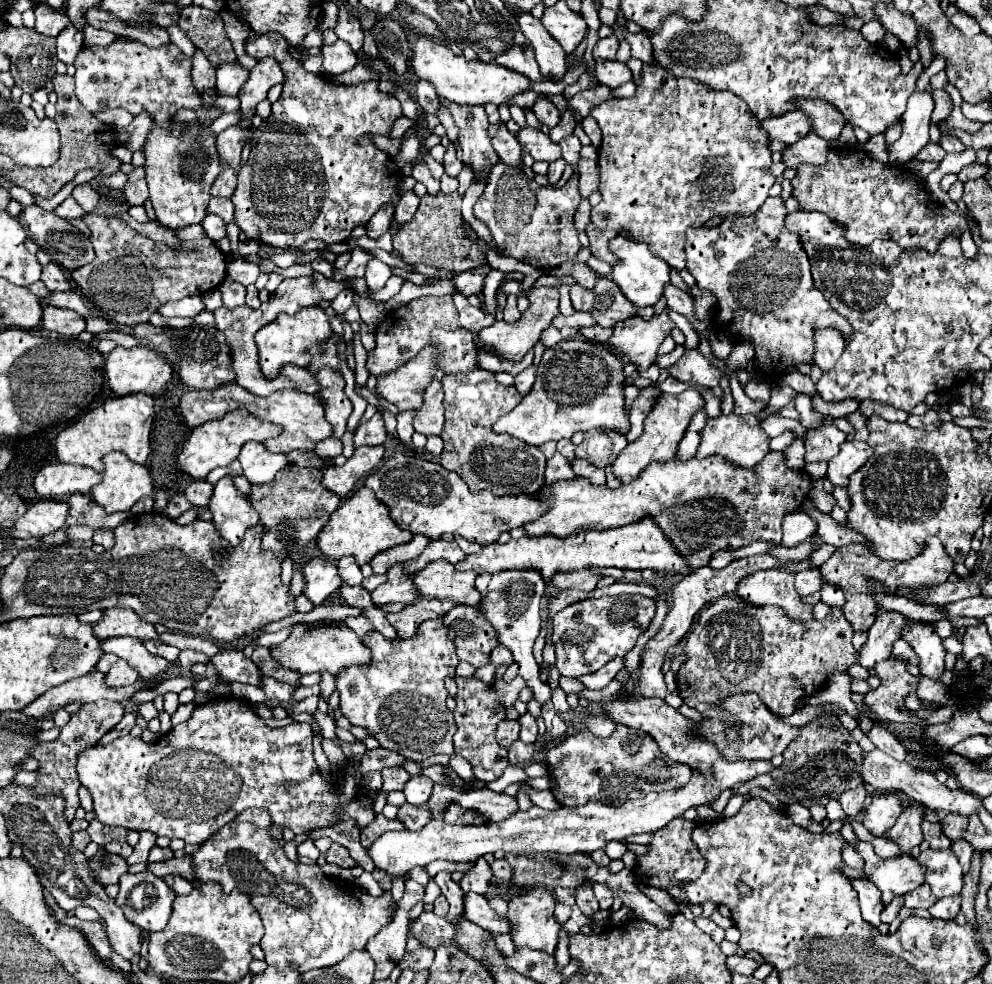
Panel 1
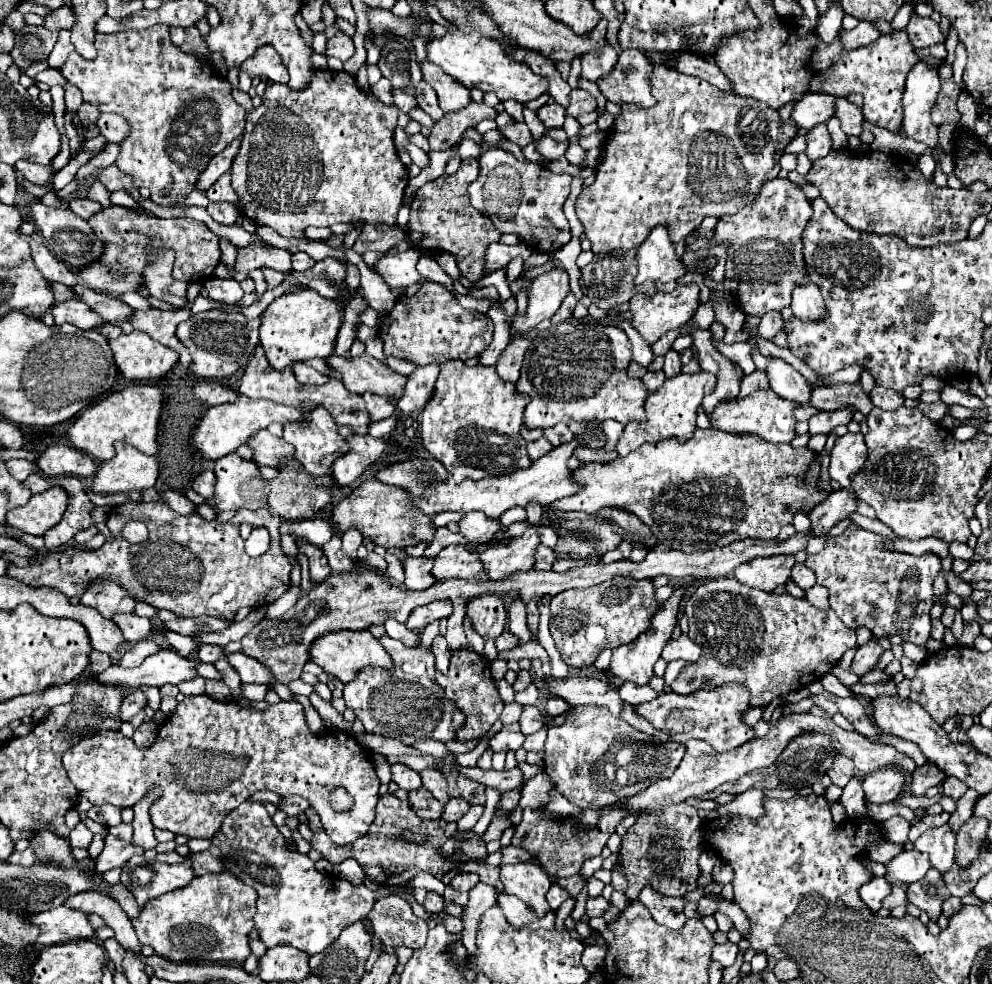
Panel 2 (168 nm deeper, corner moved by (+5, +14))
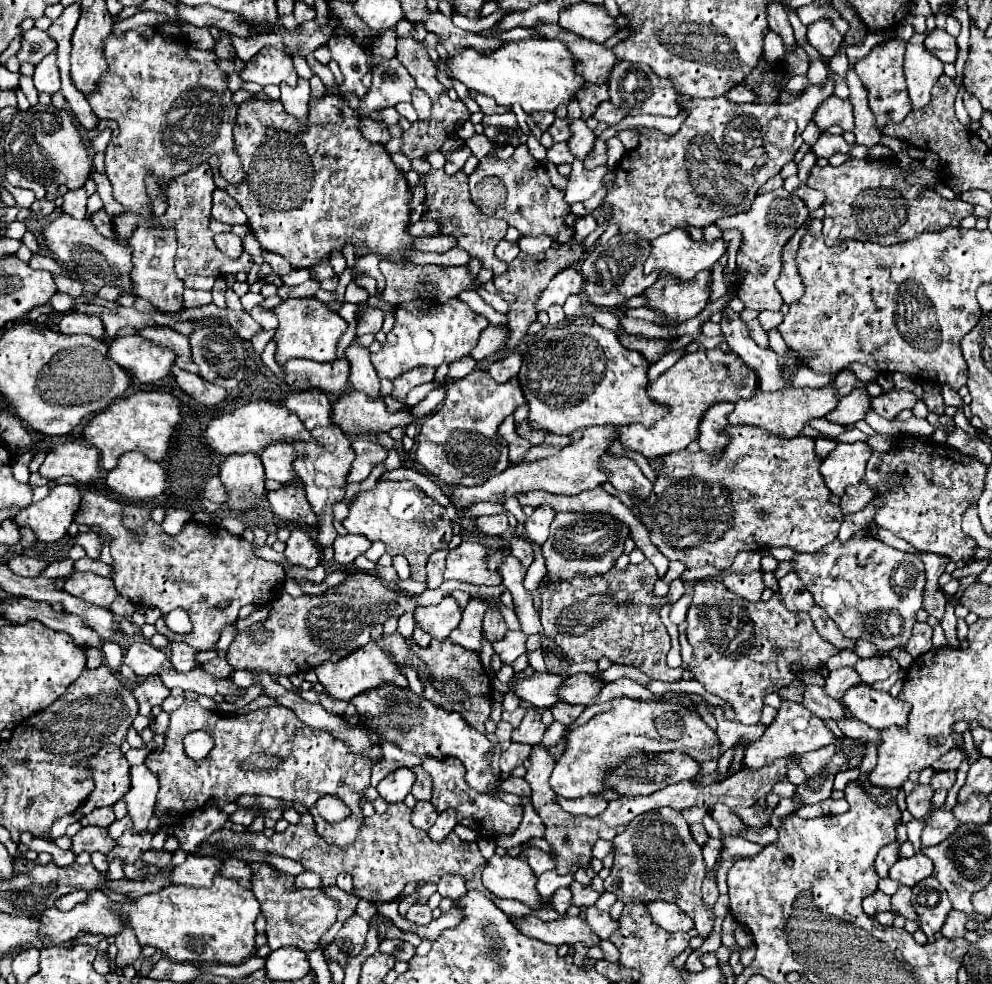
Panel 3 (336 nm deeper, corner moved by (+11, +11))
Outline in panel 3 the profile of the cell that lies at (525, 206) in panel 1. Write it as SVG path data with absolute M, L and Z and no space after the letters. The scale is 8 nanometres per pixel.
M519 145L515 153L507 159L489 159L483 157L479 167L469 177L471 201L489 217L505 219L511 227L515 227L523 237L549 235L555 241L563 243L573 237L573 231L565 227L563 219L571 211L571 205L563 199L565 191L557 189L543 163L533 161L527 145Z

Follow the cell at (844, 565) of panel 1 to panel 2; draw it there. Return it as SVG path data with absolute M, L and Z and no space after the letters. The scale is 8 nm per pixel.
M851 524L841 536L835 536L827 542L827 546L809 556L805 564L815 572L817 584L823 584L829 590L829 606L835 610L835 614L843 620L849 628L869 628L879 638L889 636L901 636L907 642L913 642L921 648L927 646L931 640L931 606L933 606L933 580L941 570L941 558L937 554L897 554L891 550L885 550L881 546L873 546L873 534L867 530Z

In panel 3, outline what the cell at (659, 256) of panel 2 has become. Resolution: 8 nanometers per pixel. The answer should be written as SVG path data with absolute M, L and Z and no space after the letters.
M673 229L671 233L665 233L665 235L657 237L655 241L651 241L651 245L653 245L653 249L651 249L649 259L645 261L645 273L651 273L653 269L659 269L659 271L667 271L669 275L679 277L681 281L689 281L699 271L711 269L713 263L717 263L719 257L727 251L727 243L723 239L717 239L713 243L693 241L691 235L685 229Z

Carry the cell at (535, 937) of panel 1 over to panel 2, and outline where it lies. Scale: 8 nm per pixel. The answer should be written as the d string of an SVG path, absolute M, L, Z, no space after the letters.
M535 862L501 866L501 882L507 894L521 898L539 918L543 918L551 908L545 894L551 888L551 878Z

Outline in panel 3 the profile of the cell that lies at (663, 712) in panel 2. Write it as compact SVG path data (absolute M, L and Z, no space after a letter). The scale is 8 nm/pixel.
M625 697L613 699L609 711L597 713L583 727L567 733L565 753L557 759L551 773L551 787L559 797L565 799L613 791L613 787L607 783L607 777L613 769L627 763L627 757L635 753L665 751L681 751L703 763L719 757L719 739L717 733L711 731L691 707Z

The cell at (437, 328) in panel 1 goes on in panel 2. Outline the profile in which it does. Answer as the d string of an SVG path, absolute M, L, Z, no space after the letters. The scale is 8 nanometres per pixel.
M427 282L415 296L399 296L391 312L381 316L379 336L383 340L385 354L403 356L425 366L431 362L441 364L445 360L469 360L479 356L493 340L493 322L487 316L475 318L471 310L457 304L445 286Z

